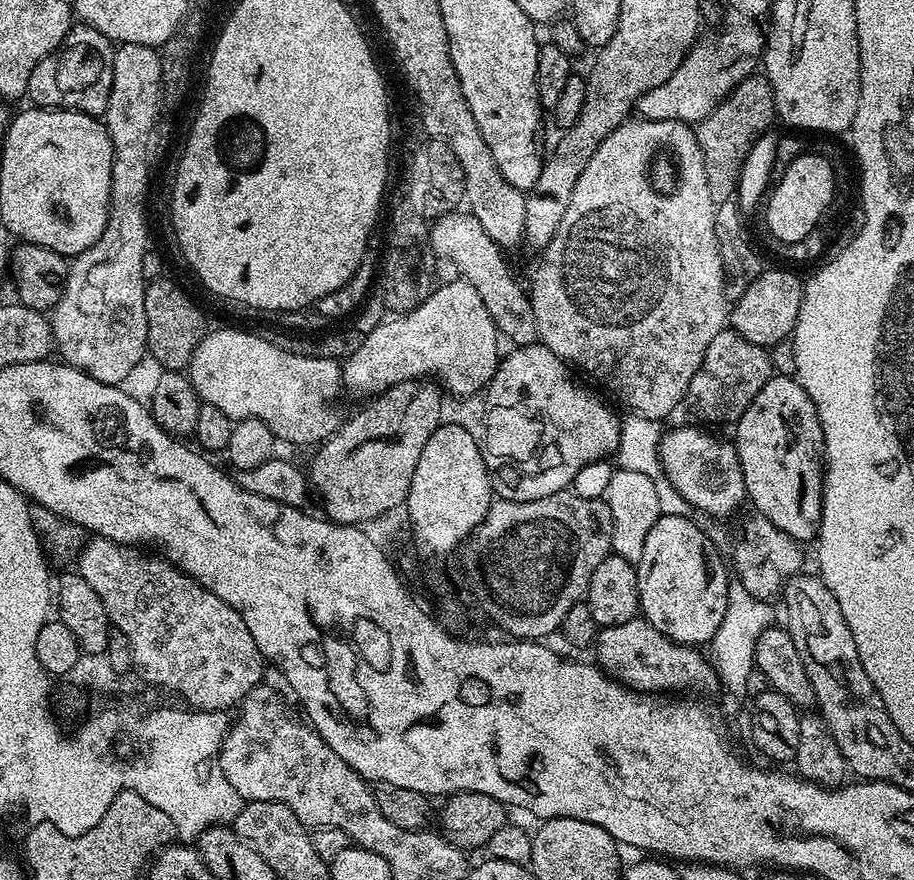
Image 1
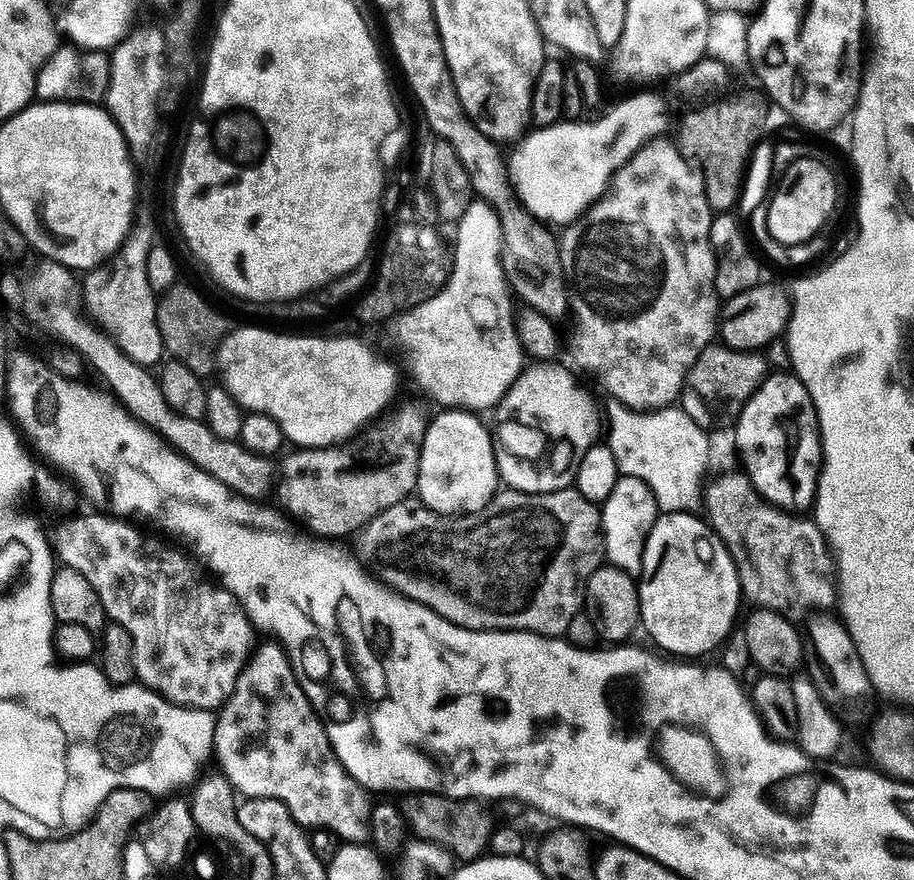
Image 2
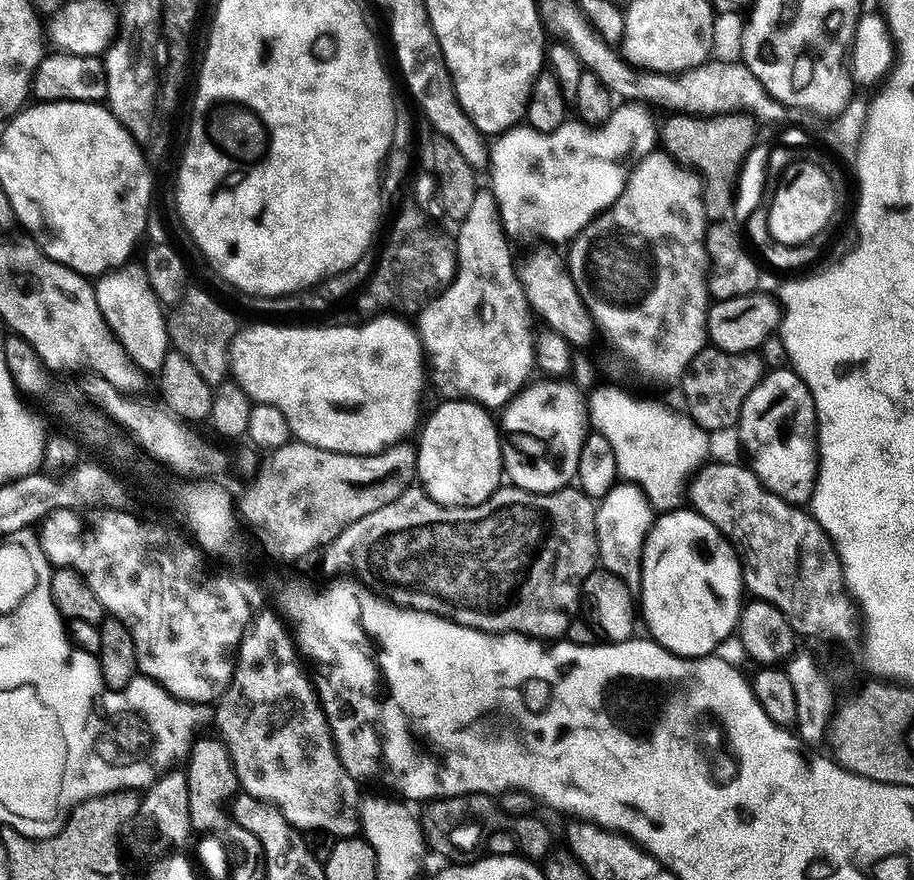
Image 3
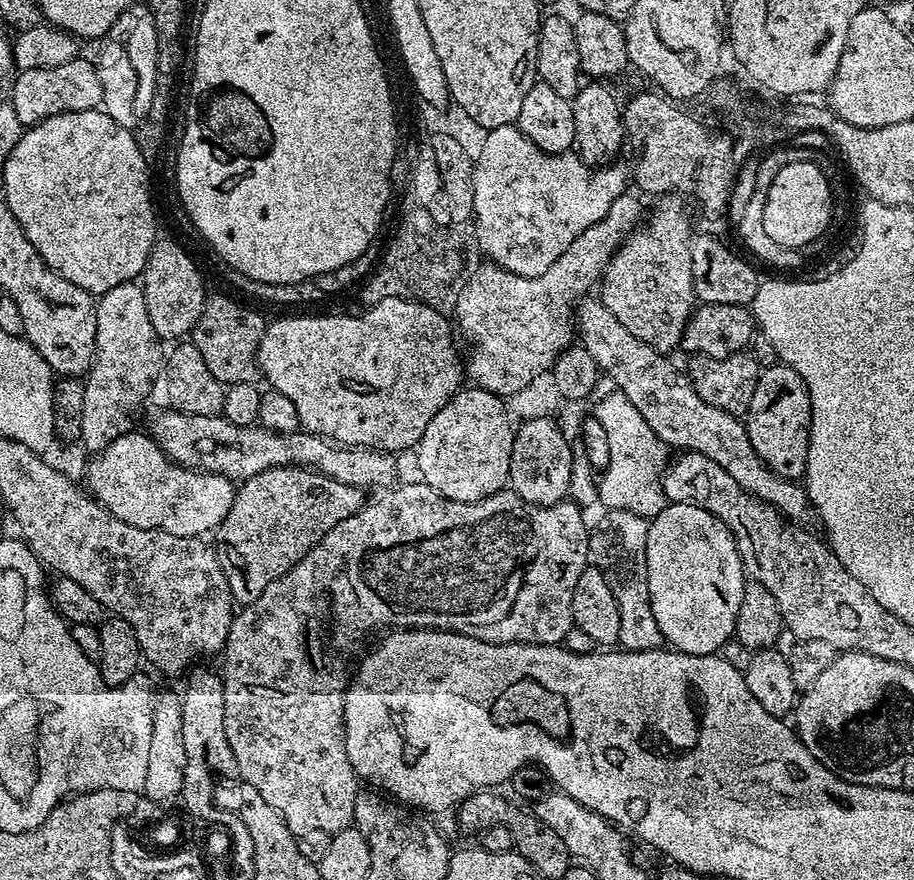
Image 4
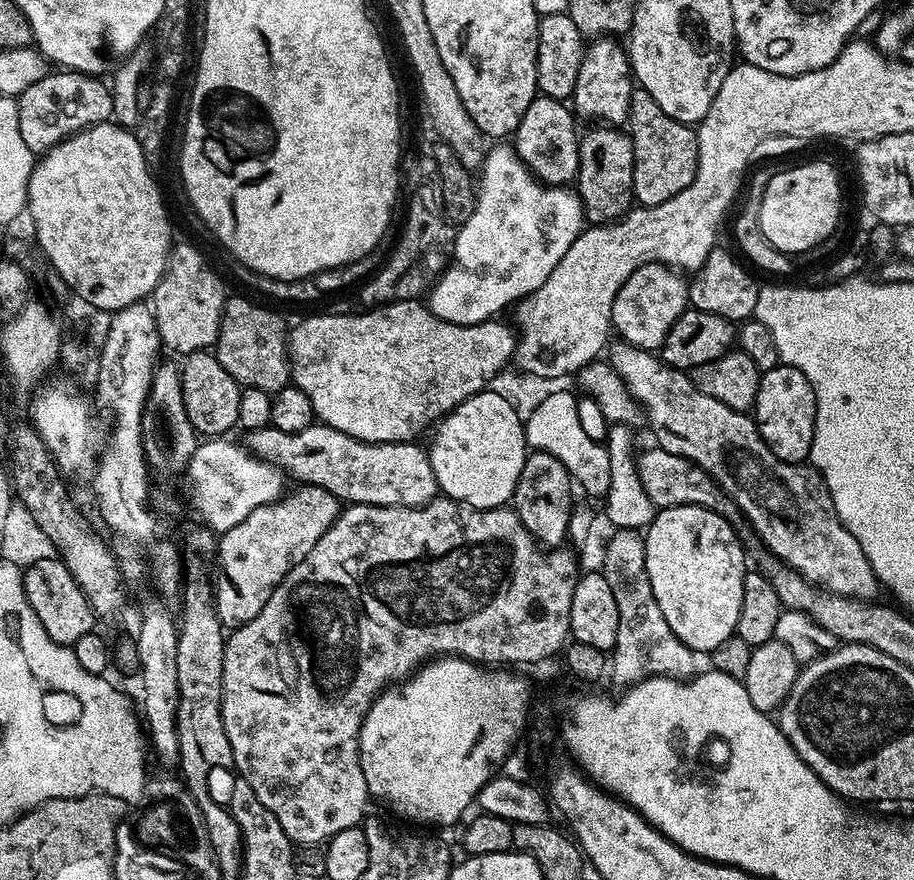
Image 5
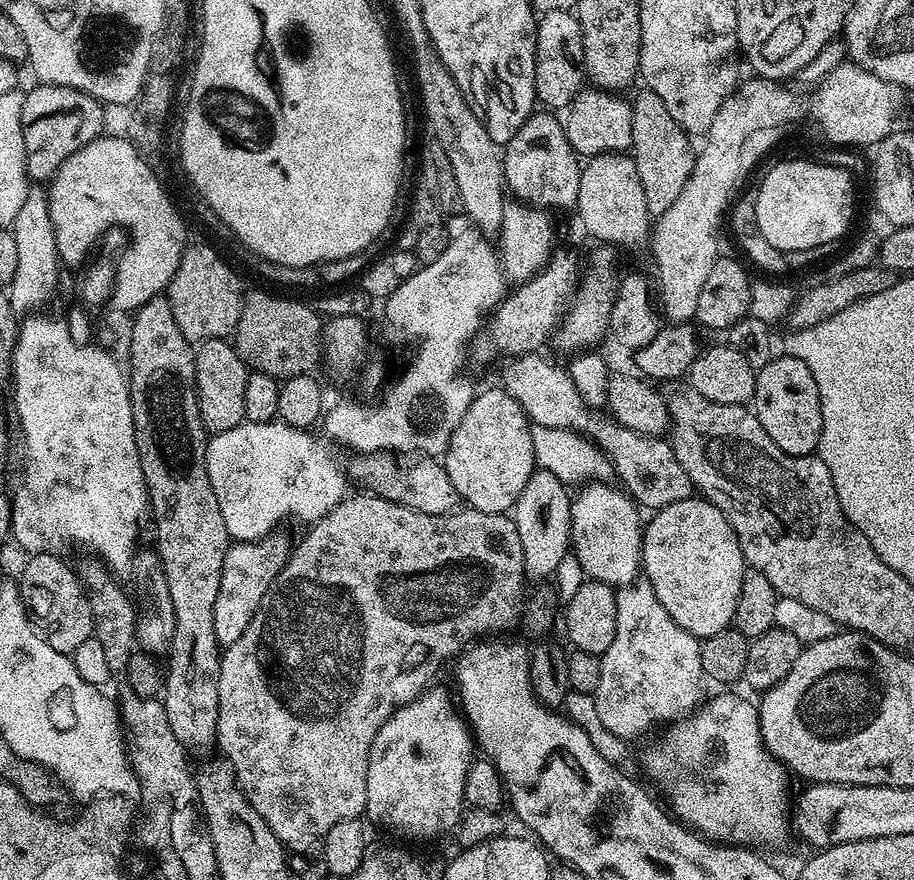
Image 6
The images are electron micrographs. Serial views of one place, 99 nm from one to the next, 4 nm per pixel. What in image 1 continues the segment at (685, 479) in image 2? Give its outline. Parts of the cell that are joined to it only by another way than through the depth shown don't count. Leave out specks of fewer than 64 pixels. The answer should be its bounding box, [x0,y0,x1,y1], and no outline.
[616,414,735,556]

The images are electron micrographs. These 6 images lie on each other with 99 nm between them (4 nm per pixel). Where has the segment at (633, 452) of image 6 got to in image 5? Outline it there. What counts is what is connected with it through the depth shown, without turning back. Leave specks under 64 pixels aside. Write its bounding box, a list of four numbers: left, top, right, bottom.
[636,446,761,553]

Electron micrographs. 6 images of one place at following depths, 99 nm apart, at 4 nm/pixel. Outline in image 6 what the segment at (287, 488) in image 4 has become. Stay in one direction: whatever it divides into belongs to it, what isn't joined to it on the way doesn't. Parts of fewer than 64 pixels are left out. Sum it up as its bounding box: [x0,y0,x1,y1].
[214,534,290,646]

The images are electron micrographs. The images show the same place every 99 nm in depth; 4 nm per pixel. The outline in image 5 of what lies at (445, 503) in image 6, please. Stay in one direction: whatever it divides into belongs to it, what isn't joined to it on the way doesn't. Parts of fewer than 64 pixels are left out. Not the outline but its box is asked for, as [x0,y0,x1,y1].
[243,422,438,508]

